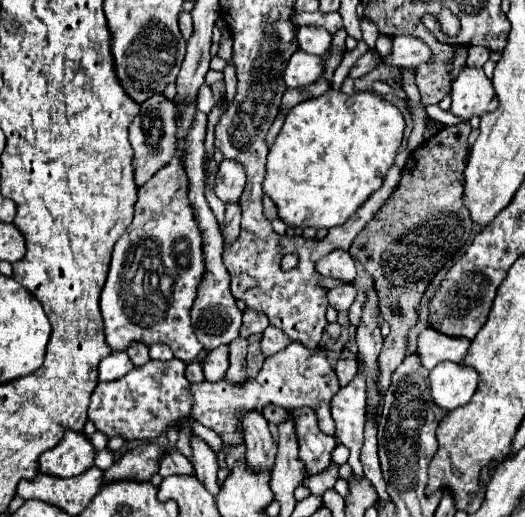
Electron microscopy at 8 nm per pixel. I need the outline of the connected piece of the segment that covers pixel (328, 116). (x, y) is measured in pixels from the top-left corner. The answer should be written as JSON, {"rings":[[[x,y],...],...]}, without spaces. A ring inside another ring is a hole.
{"rings":[[[329,88],[323,96],[305,100],[289,110],[285,124],[269,148],[267,178],[263,192],[277,204],[279,218],[291,226],[333,228],[343,224],[353,212],[381,188],[387,170],[393,166],[403,140],[405,118],[401,110],[375,92],[343,94]]]}

